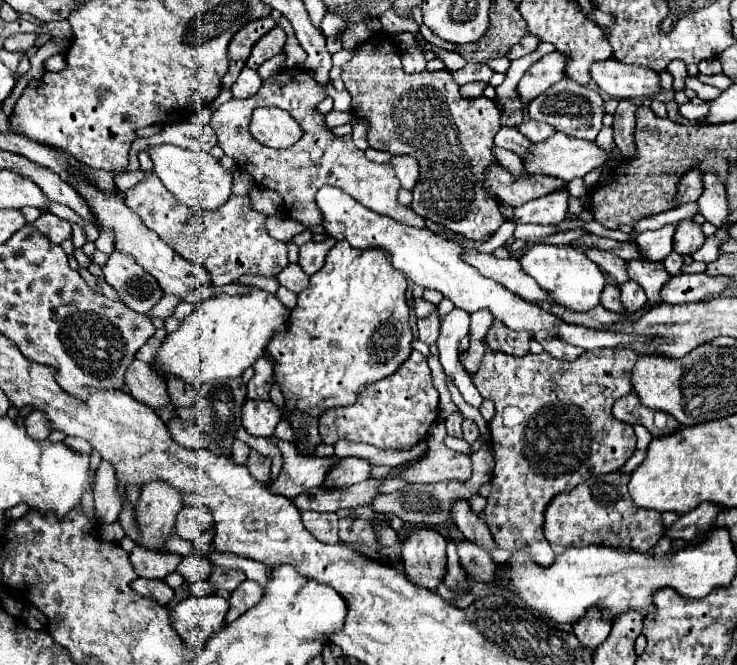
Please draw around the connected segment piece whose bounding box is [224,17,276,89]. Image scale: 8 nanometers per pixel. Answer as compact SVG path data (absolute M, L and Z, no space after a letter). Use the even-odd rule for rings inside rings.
M262 17L260 21L248 21L248 25L244 25L244 29L236 31L230 45L228 45L228 63L230 69L224 75L224 87L230 89L230 85L236 81L242 65L246 65L246 59L250 55L252 45L264 37L272 27L276 27L276 21L272 17Z

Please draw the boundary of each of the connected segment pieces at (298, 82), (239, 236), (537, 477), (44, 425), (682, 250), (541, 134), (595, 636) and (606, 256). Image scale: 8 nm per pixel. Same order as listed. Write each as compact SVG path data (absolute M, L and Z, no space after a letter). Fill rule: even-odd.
M284 69L270 79L262 81L258 93L250 99L230 99L228 103L220 105L212 113L210 127L218 135L218 145L224 149L228 157L232 157L238 167L246 169L256 185L274 189L284 197L286 213L304 223L306 227L314 227L322 223L322 213L316 207L314 195L322 185L332 185L354 197L358 203L366 205L368 209L394 217L412 227L424 227L424 219L414 213L412 209L400 205L396 201L396 193L400 189L400 181L394 175L390 163L372 163L366 159L364 151L360 151L352 137L334 137L332 131L324 125L324 117L316 111L316 105L326 97L326 91L302 69ZM256 107L280 107L288 111L298 125L302 127L302 139L292 145L290 149L270 149L258 143L250 131L250 115Z
M146 171L144 179L128 189L124 195L128 207L140 215L142 223L176 253L180 253L180 257L202 265L210 273L214 285L236 283L246 273L262 277L278 275L280 269L288 265L286 243L276 241L266 233L266 215L258 213L252 207L248 195L230 195L226 205L222 205L220 209L196 213L182 205L162 185L162 181L152 175L152 171Z
M486 349L486 355L482 359L482 365L476 373L476 377L472 377L476 389L482 393L482 397L490 397L494 399L496 403L496 413L494 417L490 419L490 433L492 433L492 451L494 451L494 461L496 461L496 467L494 467L494 473L492 473L492 493L488 497L488 505L484 509L484 521L496 541L496 547L500 549L508 549L508 551L516 551L516 549L522 549L526 547L528 553L530 553L530 561L534 565L552 565L554 561L554 551L552 547L548 545L548 541L544 539L544 533L542 533L542 525L544 525L544 509L546 505L550 503L550 499L556 495L556 493L562 493L562 491L570 491L574 489L576 485L584 483L586 479L590 479L592 475L606 475L606 473L612 473L612 471L618 471L628 459L630 455L634 453L636 449L636 437L634 437L634 431L630 425L622 423L622 421L616 421L612 417L612 405L618 397L622 395L628 395L632 391L632 383L630 383L630 373L632 373L632 367L636 363L638 355L632 351L632 349L592 349L588 353L582 353L578 361L562 361L558 363L550 353L540 353L540 355L524 355L524 357L510 357L510 355L504 355L504 353L492 353Z
M32 411L24 419L24 427L26 427L28 437L32 437L32 439L46 439L50 435L50 425L42 411Z
M680 221L674 233L674 251L680 255L692 255L704 243L704 233L694 221Z
M522 121L522 123L518 125L518 131L520 131L526 139L530 139L532 143L546 141L552 133L556 133L550 125L544 125L544 123L540 123L540 121Z
M588 609L588 617L584 617L584 621L578 621L578 625L574 625L574 635L580 639L584 647L596 649L602 641L606 641L610 629L612 621L604 621L604 617L596 613L596 609Z
M590 249L586 255L588 255L594 263L598 263L598 267L600 267L602 271L606 271L608 275L612 275L618 285L622 285L624 281L630 279L628 273L626 273L626 261L622 261L620 257L612 255L612 253L608 253L608 251L592 251L592 249Z

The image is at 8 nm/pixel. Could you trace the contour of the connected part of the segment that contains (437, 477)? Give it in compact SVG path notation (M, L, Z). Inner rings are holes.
M438 419L432 425L434 433L428 435L428 457L416 461L412 469L402 473L402 479L408 483L440 483L440 481L468 481L472 475L472 463L468 455L456 453L444 445L446 429L444 419Z

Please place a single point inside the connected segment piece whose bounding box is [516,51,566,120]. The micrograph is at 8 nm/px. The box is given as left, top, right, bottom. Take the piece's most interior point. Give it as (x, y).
(550, 68)

